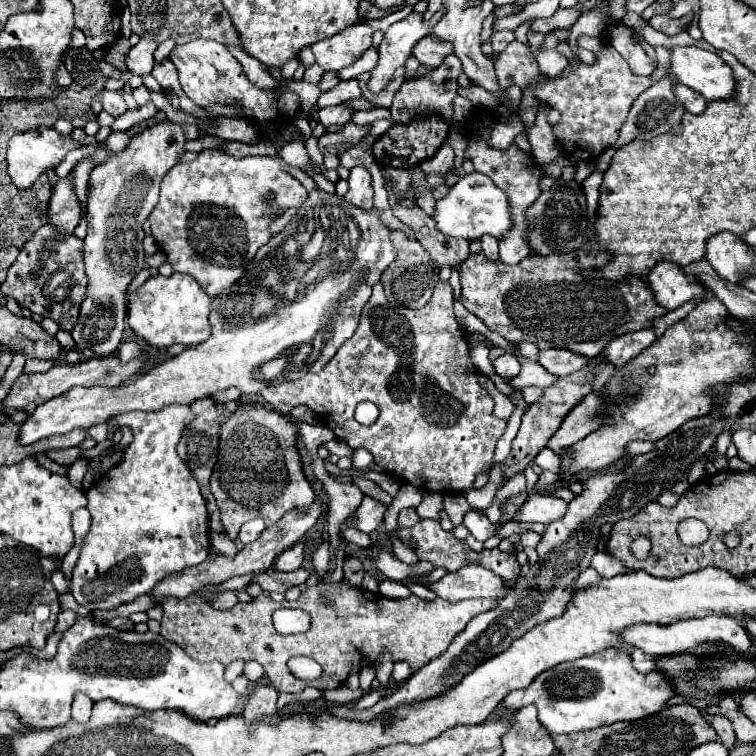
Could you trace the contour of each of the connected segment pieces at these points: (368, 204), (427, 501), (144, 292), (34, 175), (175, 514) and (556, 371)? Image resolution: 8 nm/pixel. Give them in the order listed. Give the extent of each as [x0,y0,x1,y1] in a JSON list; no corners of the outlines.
[[344,165,372,209],[416,493,442,521],[128,273,210,349],[8,129,82,189],[70,405,210,609],[538,349,590,377]]

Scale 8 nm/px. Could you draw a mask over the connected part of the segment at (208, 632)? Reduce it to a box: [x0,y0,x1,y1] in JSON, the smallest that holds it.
[162,579,496,693]

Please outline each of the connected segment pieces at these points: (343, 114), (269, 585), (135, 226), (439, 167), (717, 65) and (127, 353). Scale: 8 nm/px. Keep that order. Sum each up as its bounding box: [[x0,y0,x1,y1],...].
[[318,103,354,127],[256,569,312,593],[72,123,184,357],[420,143,454,175],[672,47,736,101],[118,341,146,363]]

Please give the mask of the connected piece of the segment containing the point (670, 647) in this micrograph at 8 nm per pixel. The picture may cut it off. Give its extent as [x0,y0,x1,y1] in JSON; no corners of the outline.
[624,615,752,657]

